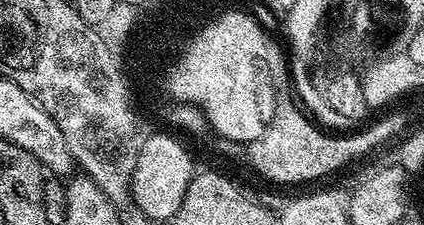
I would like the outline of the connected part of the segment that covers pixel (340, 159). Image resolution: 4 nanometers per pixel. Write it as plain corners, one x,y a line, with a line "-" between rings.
282,105
274,129
254,145
254,162
249,164
253,172
258,172
266,181
275,181
278,185
298,185
301,181
318,181
329,173
345,167
349,161
365,158
366,152
374,145
386,143
388,135
398,131
403,112
392,111
390,115
378,120
367,130
347,132
347,137
333,137
333,132
323,131
303,110
294,113
290,105

